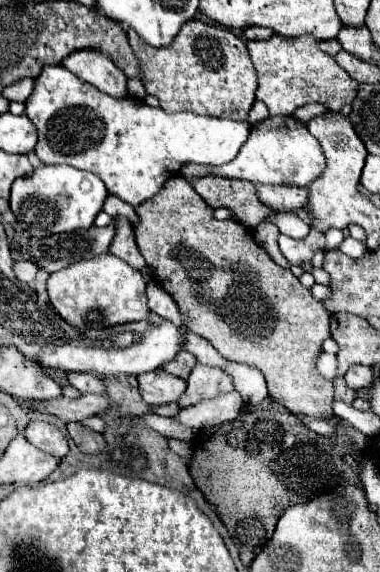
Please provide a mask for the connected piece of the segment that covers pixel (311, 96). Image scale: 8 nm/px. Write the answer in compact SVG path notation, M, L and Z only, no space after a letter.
M273 34L265 42L247 42L247 50L259 82L257 100L265 102L271 116L291 116L297 108L311 102L321 102L329 110L339 112L357 96L359 84L317 46L313 36L287 38Z

